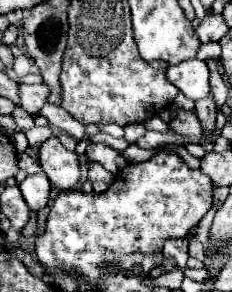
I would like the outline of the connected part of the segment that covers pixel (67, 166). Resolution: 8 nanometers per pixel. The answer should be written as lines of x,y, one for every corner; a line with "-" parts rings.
50,138
40,146
38,152
40,166
48,176
50,184
58,190
74,190
80,182
78,154
68,152
58,138

